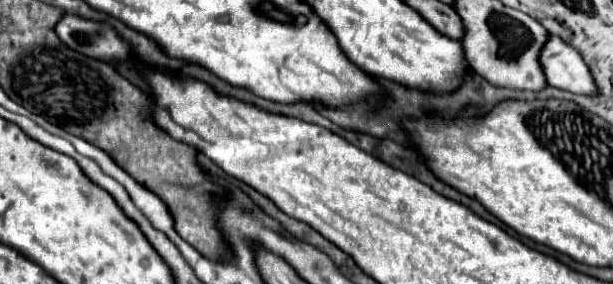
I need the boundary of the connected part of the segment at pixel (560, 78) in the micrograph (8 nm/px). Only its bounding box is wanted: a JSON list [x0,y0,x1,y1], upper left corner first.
[539,35,597,95]

